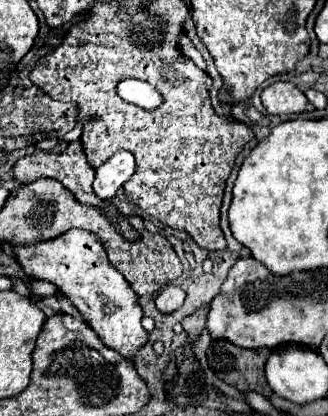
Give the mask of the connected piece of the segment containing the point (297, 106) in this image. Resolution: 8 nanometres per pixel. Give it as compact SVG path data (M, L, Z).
M275 81L265 87L261 101L271 115L299 115L311 109L307 97L289 81Z

